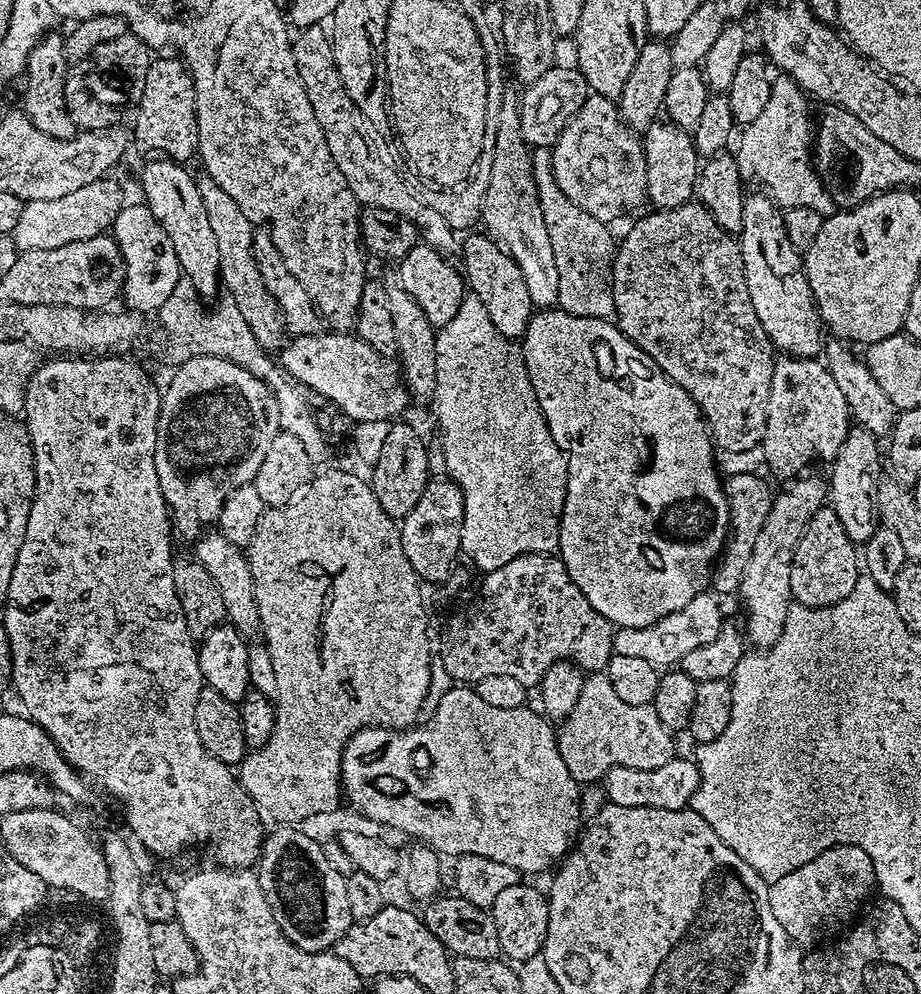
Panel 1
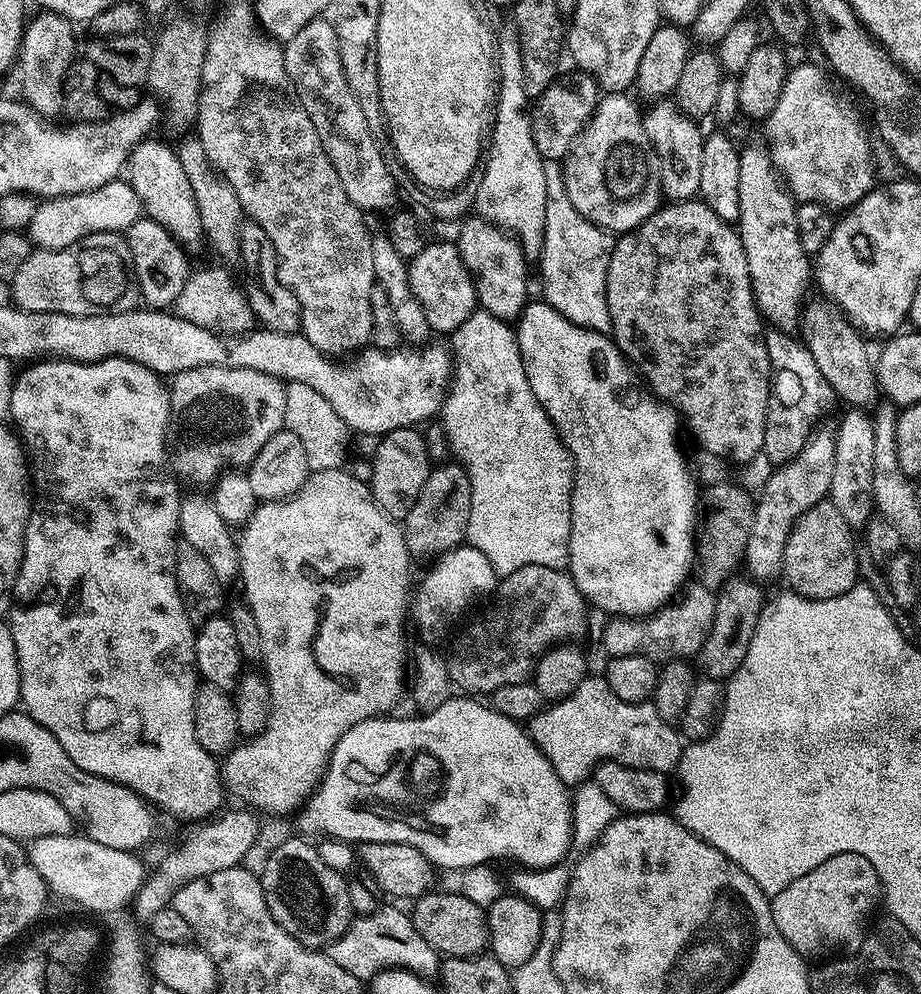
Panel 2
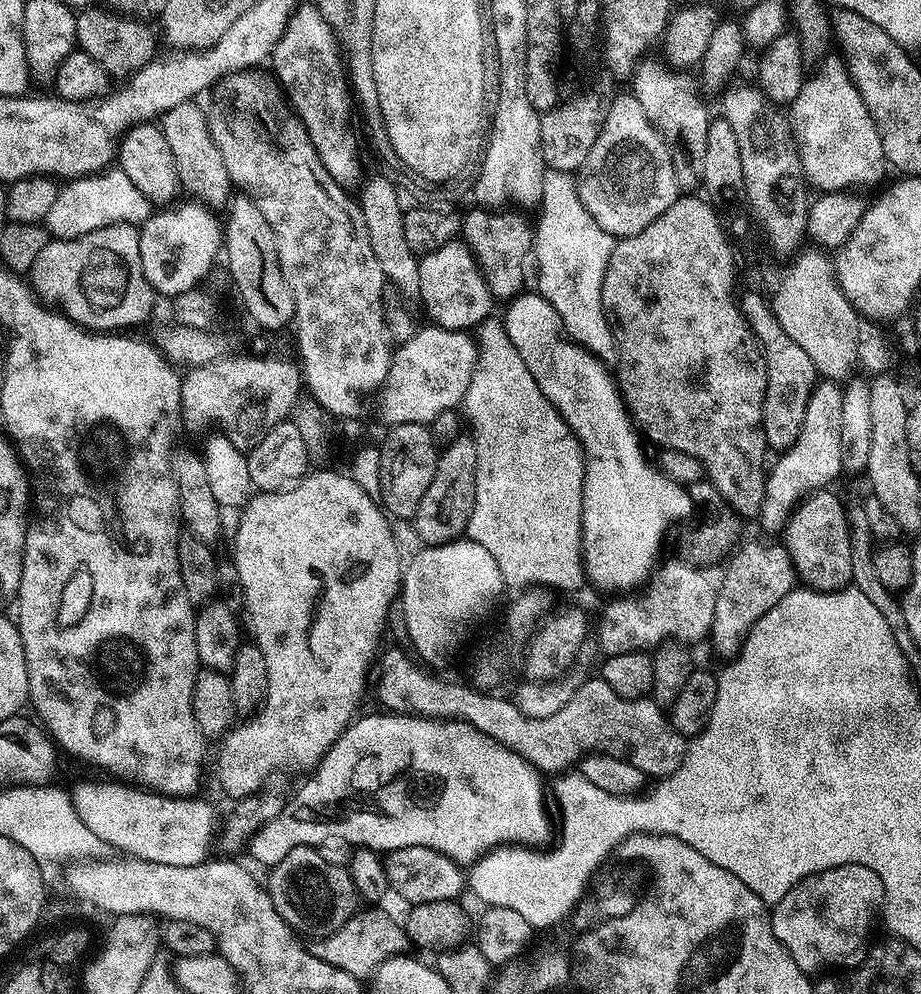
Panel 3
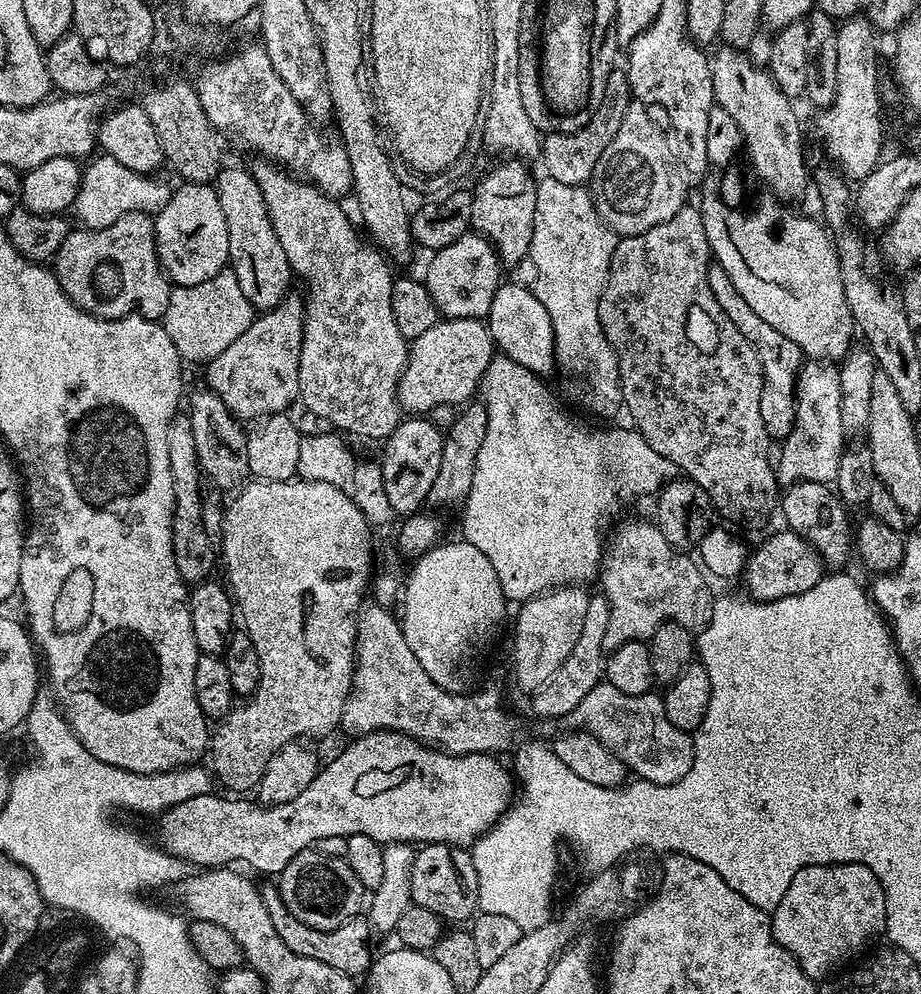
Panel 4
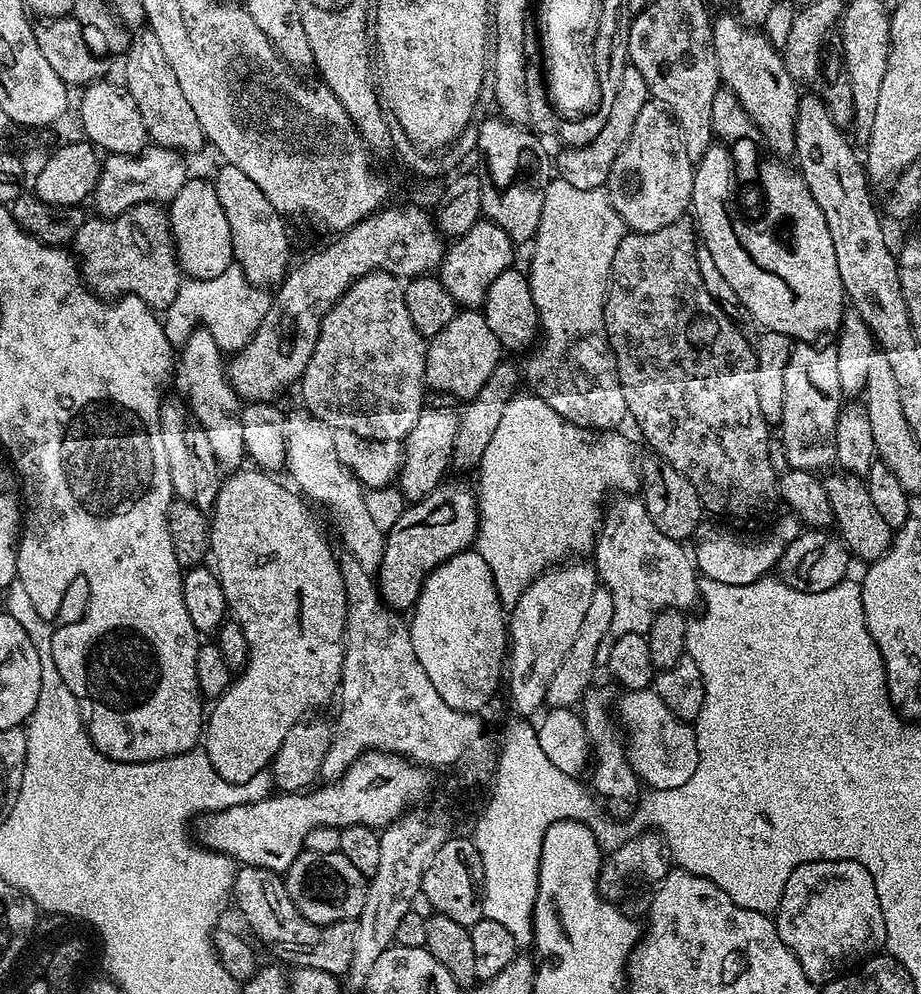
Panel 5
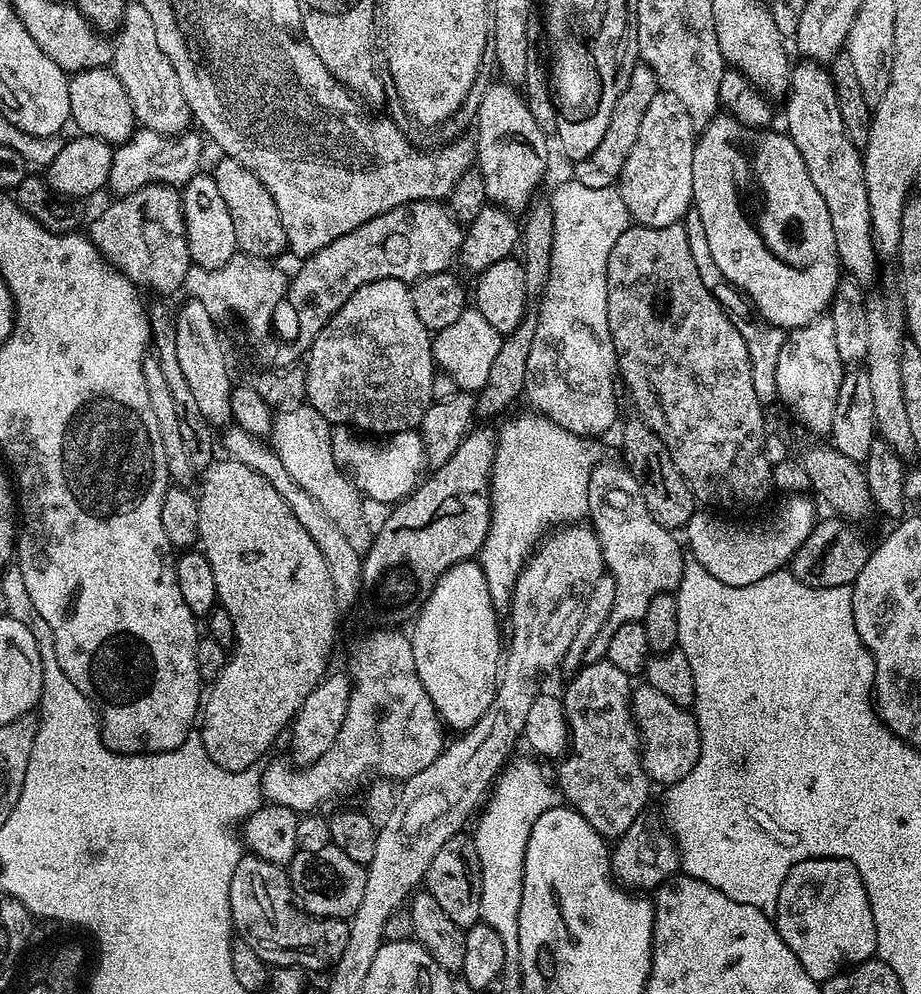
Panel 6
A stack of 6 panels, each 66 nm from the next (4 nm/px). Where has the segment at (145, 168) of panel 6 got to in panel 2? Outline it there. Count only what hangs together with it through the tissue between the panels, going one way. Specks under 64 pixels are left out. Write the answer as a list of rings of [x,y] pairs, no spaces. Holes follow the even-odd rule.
[[[117,178],[89,192],[55,196],[37,203],[26,235],[37,249],[62,250],[79,245],[99,232],[123,233],[135,220],[141,219],[141,216],[138,194],[134,194],[127,179]]]

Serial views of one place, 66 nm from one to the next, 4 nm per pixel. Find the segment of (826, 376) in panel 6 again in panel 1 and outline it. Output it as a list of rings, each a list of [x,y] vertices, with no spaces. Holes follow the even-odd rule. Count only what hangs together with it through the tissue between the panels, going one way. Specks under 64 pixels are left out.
[[[793,479],[785,492],[775,493],[770,514],[766,514],[766,522],[762,522],[758,538],[754,538],[752,557],[740,583],[738,596],[744,599],[744,632],[756,650],[772,648],[786,626],[788,612],[794,603],[790,590],[790,566],[794,550],[810,518],[814,518],[814,514],[826,504],[825,481],[823,484],[820,480],[804,479]]]

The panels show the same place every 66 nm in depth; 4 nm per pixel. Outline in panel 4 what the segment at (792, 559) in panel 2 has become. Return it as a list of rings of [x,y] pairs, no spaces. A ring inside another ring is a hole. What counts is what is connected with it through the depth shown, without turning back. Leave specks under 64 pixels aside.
[[[798,482],[787,485],[778,500],[778,508],[784,511],[784,520],[789,529],[797,532],[832,570],[840,570],[854,552],[854,528],[848,525],[849,509],[845,507],[837,493],[829,485],[818,482]]]

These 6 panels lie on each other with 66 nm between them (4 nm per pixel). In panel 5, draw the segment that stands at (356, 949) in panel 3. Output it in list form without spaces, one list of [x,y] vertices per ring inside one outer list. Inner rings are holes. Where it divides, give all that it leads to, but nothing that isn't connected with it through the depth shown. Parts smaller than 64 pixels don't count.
[[[249,864],[237,867],[236,879],[232,882],[234,904],[240,907],[256,936],[268,948],[285,956],[296,968],[317,968],[337,978],[343,977],[352,957],[352,928],[345,922],[334,922],[323,926],[300,916],[300,911],[288,896],[284,876],[262,866]]]

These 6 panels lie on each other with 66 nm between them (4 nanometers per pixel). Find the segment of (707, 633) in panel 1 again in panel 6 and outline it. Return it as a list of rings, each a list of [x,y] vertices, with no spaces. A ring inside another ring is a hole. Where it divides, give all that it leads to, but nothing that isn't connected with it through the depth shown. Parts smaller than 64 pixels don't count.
[[[601,462],[592,470],[588,487],[587,515],[591,527],[600,537],[607,575],[614,578],[614,610],[606,618],[604,632],[626,626],[626,622],[643,621],[650,602],[663,592],[675,593],[684,574],[686,552],[673,533],[654,522],[654,514],[646,510],[646,498],[623,463]]]

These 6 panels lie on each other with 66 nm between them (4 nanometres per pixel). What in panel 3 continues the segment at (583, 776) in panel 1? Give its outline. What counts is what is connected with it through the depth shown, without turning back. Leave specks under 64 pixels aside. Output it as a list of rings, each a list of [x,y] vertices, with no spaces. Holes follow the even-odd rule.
[[[388,648],[383,652],[384,649],[378,656],[380,677],[376,680],[376,700],[384,707],[381,709],[392,714],[407,714],[409,717],[430,720],[463,720],[471,728],[477,728],[483,736],[489,736],[491,740],[496,740],[525,756],[541,773],[560,774],[571,769],[581,758],[593,752],[604,752],[607,756],[622,758],[622,762],[630,762],[630,766],[642,770],[645,777],[663,778],[671,776],[674,770],[678,770],[684,757],[686,738],[678,734],[678,730],[674,730],[665,709],[657,704],[655,699],[627,700],[614,694],[614,690],[610,690],[610,686],[606,686],[606,682],[602,679],[585,679],[574,694],[574,698],[570,698],[570,702],[566,702],[566,706],[562,706],[558,714],[550,714],[550,718],[526,718],[511,699],[503,700],[502,697],[496,696],[500,694],[488,695],[467,683],[466,685],[447,684],[446,681],[431,676],[436,674],[425,670],[415,659],[408,660],[407,651],[404,653],[400,648]]]

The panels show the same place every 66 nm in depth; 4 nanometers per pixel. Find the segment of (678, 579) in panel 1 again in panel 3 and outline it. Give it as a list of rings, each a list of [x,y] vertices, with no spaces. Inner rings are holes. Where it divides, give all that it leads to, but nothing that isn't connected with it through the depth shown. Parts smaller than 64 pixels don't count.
[[[529,290],[521,291],[519,296],[514,296],[511,300],[507,301],[505,308],[508,309],[502,314],[502,321],[504,323],[506,335],[508,335],[510,342],[514,346],[514,350],[518,352],[518,358],[522,358],[522,362],[526,362],[526,370],[530,370],[534,382],[538,382],[538,390],[542,390],[542,394],[545,398],[556,407],[560,417],[567,422],[570,426],[570,430],[579,438],[580,445],[584,448],[584,489],[582,490],[582,550],[584,551],[584,575],[589,585],[593,584],[596,588],[605,588],[606,591],[612,592],[608,594],[631,593],[634,589],[643,585],[645,581],[653,575],[654,569],[661,559],[660,547],[664,544],[664,535],[667,534],[668,527],[670,527],[675,520],[681,519],[680,521],[683,521],[685,517],[691,513],[692,500],[688,496],[688,489],[685,485],[672,481],[656,464],[655,466],[648,464],[647,458],[644,457],[644,448],[640,445],[640,440],[642,441],[641,433],[638,431],[637,425],[634,423],[628,409],[624,406],[624,397],[620,394],[613,373],[609,371],[609,369],[608,372],[604,369],[607,367],[602,360],[565,338],[562,335],[560,319],[554,310],[554,306],[550,306],[550,302],[546,302],[546,298],[542,298],[539,291],[528,291]]]

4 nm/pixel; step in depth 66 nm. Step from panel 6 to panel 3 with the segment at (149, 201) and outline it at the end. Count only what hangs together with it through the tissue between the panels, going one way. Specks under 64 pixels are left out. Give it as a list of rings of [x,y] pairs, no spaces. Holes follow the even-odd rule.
[[[115,224],[102,230],[94,230],[90,234],[82,234],[69,240],[49,239],[42,254],[34,258],[32,267],[26,273],[27,283],[41,302],[59,310],[69,320],[79,324],[81,328],[95,330],[100,334],[112,334],[117,330],[128,330],[131,324],[140,324],[152,316],[156,308],[158,294],[146,282],[146,274],[142,274],[142,250],[138,250],[140,230],[134,224]]]

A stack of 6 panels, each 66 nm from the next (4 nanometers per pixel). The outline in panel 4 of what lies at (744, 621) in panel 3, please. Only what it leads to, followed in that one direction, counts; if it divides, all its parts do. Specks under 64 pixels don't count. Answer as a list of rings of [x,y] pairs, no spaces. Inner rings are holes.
[[[783,530],[776,532],[769,540],[764,540],[755,549],[751,549],[748,561],[744,564],[742,581],[748,589],[751,599],[777,600],[794,594],[806,594],[806,590],[814,590],[818,582],[826,575],[824,559],[797,532]]]

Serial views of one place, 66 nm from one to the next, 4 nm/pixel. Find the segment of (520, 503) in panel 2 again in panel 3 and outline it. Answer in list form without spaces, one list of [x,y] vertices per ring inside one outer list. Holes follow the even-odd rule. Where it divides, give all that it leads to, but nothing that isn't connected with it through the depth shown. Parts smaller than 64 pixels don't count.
[[[498,318],[483,320],[474,332],[478,349],[476,365],[464,395],[462,413],[468,419],[472,441],[476,443],[476,485],[474,510],[466,533],[498,562],[509,589],[533,586],[561,588],[572,592],[585,587],[584,551],[582,550],[582,490],[584,489],[584,448],[558,410],[538,390],[538,382],[526,370],[518,352]]]

